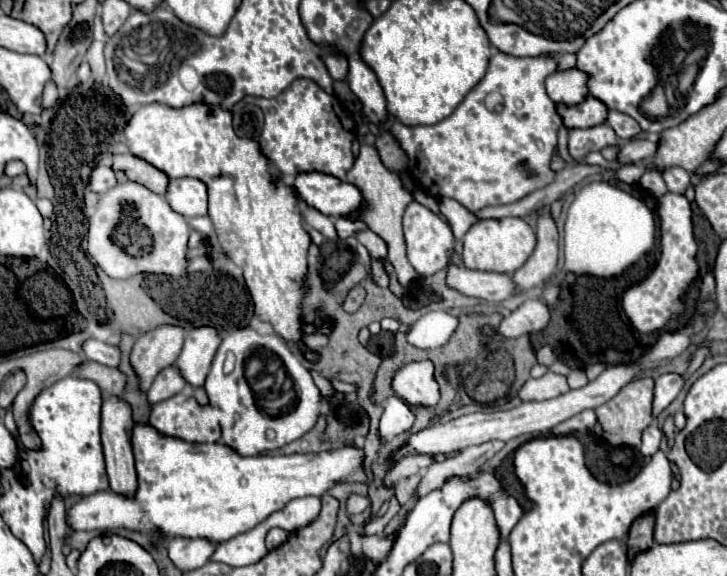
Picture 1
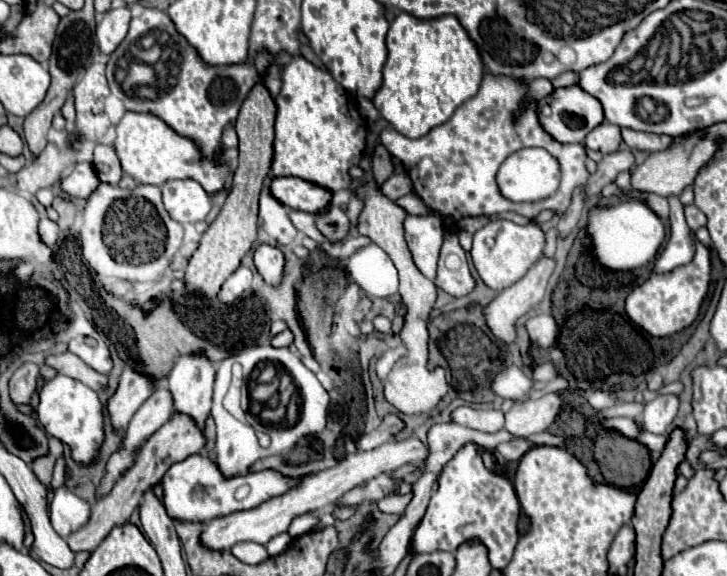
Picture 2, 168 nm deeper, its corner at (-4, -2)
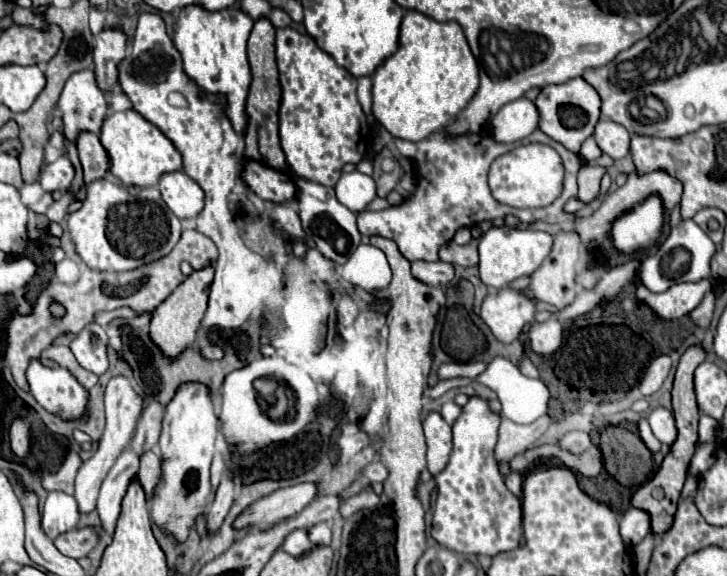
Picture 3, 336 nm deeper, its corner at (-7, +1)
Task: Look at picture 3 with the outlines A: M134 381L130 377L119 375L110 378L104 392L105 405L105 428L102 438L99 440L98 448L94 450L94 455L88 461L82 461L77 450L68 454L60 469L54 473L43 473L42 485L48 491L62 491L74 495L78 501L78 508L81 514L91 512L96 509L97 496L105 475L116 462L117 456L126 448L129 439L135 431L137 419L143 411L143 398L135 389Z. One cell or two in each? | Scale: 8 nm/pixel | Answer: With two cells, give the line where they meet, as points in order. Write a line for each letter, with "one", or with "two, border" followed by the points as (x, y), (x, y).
A: two, border (82, 461), (74, 477), (73, 494)

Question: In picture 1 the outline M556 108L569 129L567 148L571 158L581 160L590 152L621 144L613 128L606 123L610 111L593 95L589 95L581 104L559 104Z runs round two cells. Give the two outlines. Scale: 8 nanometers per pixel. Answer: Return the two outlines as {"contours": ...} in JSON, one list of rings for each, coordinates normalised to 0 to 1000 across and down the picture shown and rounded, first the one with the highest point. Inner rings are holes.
{"contours":[[[[816,165],[805,170],[799,181],[781,184],[765,182],[768,200],[773,201],[779,222],[814,222],[823,215],[834,214],[839,194],[827,174]]],[[[835,214],[814,222],[787,222],[781,231],[781,266],[791,278],[803,276],[812,264],[854,250],[849,233]]]]}

